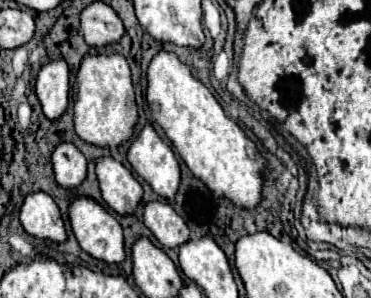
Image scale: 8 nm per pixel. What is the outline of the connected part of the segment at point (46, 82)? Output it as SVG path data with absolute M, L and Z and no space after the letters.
M62 56L46 62L36 76L36 96L42 104L46 118L56 120L64 114L68 106L68 66Z

